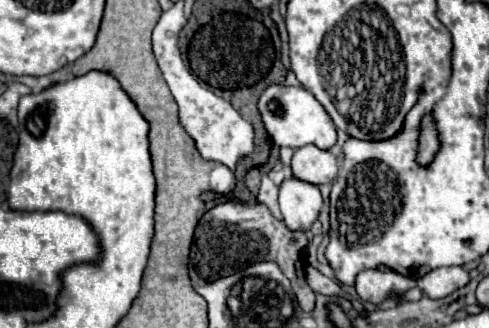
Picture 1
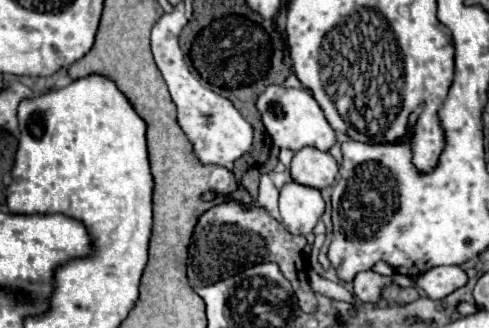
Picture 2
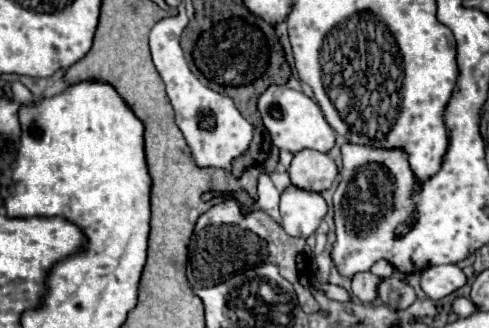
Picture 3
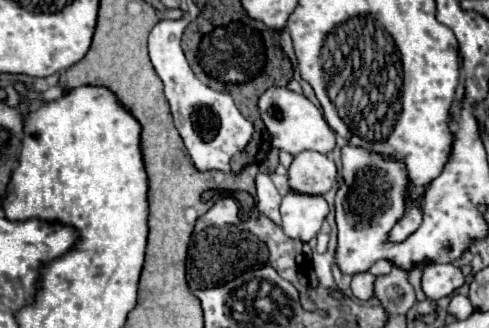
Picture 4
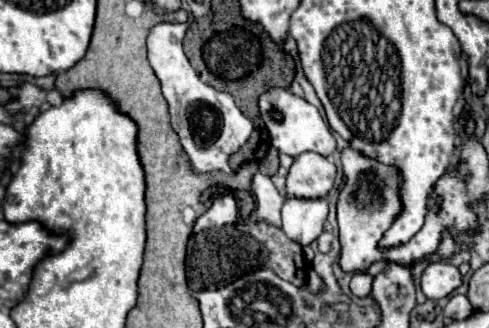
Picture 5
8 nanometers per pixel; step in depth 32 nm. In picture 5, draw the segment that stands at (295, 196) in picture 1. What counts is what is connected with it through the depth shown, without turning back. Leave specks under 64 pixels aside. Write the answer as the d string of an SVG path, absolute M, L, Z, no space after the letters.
M286 198L282 206L282 230L290 240L306 246L320 236L326 216L328 202L324 198L320 200Z

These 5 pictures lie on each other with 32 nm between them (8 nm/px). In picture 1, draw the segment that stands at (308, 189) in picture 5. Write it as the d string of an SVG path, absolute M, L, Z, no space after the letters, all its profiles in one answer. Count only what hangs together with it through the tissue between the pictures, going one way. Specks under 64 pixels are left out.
M308 144L294 152L292 174L310 184L334 182L338 174L338 160L330 150L320 150Z

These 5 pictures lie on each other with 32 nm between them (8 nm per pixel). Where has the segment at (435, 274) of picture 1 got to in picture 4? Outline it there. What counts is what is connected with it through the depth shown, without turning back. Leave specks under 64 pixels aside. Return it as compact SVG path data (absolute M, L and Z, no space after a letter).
M428 264L422 274L422 290L430 300L450 296L464 284L464 274L454 264Z

